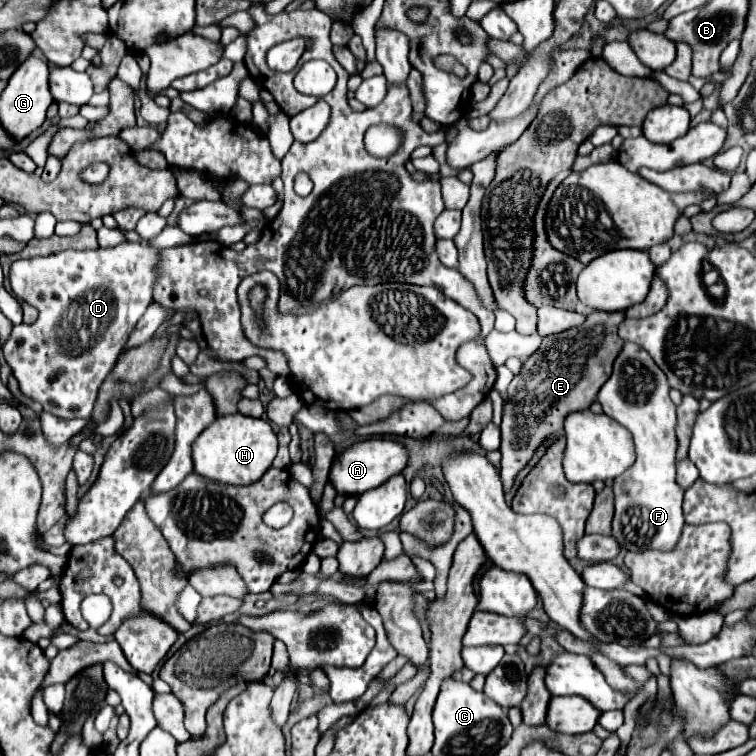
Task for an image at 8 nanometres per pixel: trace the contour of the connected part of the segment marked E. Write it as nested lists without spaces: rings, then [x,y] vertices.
[[[592,311],[586,321],[580,327],[572,327],[568,331],[562,331],[558,335],[548,335],[542,339],[542,345],[538,351],[534,351],[522,365],[520,373],[512,379],[508,387],[508,399],[502,413],[502,483],[504,491],[508,493],[514,485],[516,475],[530,463],[530,459],[536,455],[536,449],[550,437],[550,435],[562,435],[564,433],[564,419],[574,413],[588,409],[600,391],[600,387],[606,383],[606,379],[612,373],[614,357],[622,349],[622,339],[618,337],[618,325],[624,321],[624,313],[606,313],[606,311]]]

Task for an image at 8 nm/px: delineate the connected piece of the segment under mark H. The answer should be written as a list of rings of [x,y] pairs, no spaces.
[[[240,413],[218,417],[210,427],[200,433],[200,437],[192,445],[194,471],[222,485],[252,485],[260,481],[262,475],[272,467],[276,453],[278,439],[270,423]]]

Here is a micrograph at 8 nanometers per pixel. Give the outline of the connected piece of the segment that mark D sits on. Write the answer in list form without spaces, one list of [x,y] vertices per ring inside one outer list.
[[[142,239],[138,243],[122,241],[120,245],[110,249],[68,249],[46,257],[14,261],[8,275],[12,293],[40,311],[36,323],[14,325],[10,337],[2,345],[4,359],[10,365],[14,377],[18,379],[20,391],[30,399],[40,401],[44,411],[56,417],[90,419],[102,383],[112,373],[120,355],[124,353],[126,341],[134,325],[152,303],[154,285],[160,277],[160,261],[162,249],[150,245],[148,239]]]

